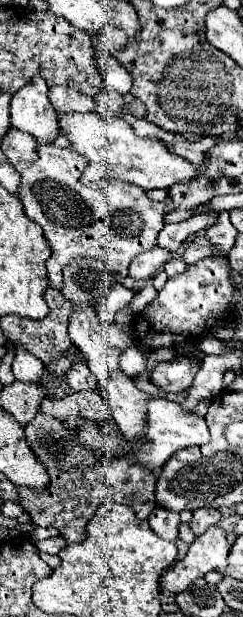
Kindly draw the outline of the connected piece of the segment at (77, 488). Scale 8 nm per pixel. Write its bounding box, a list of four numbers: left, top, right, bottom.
[18,458,156,544]

